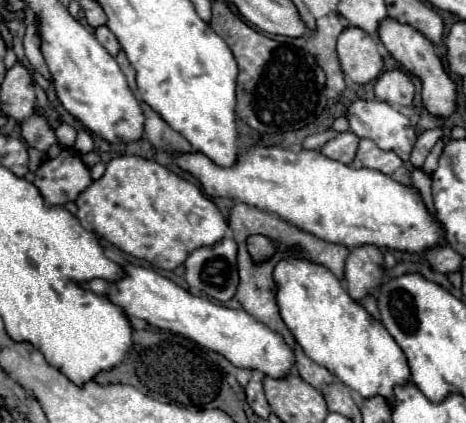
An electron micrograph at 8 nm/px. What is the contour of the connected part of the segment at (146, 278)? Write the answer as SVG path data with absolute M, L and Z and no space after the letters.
M125 264L123 270L125 270L125 276L117 282L93 278L81 284L81 288L91 290L93 294L105 296L113 304L119 304L119 308L129 318L141 318L155 328L183 334L185 338L191 338L199 346L223 354L231 364L239 368L251 368L273 378L283 378L293 366L295 356L291 348L283 342L283 338L277 332L269 330L265 324L257 322L245 310L233 310L233 308L209 302L207 298L193 296L191 292L177 286L173 280L145 266Z

